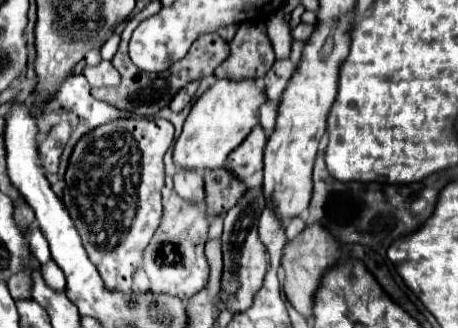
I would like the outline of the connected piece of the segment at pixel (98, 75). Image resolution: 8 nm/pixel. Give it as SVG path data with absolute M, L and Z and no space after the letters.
M100 61L98 65L84 65L82 75L88 79L88 83L92 87L102 87L102 85L114 87L114 85L120 83L120 75L112 67L110 61Z

